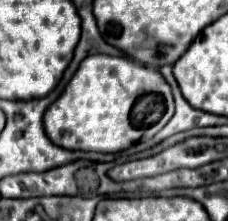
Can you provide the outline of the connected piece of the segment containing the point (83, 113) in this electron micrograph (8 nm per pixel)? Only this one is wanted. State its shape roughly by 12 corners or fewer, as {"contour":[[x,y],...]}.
{"contour":[[92,54],[46,110],[68,150],[120,152],[174,116],[160,70]]}

